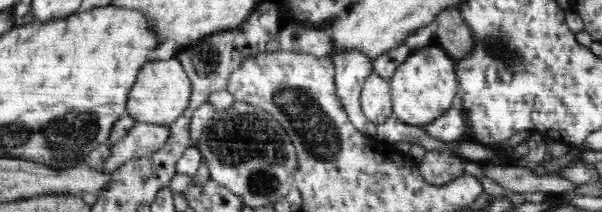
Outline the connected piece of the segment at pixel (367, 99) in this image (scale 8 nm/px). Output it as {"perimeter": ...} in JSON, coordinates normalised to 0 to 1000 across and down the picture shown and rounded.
{"perimeter":[[[616,344],[601,410],[598,491],[615,575],[640,580],[654,538],[646,382]]]}

